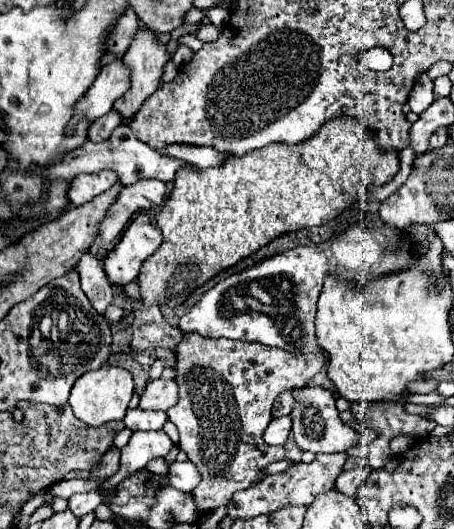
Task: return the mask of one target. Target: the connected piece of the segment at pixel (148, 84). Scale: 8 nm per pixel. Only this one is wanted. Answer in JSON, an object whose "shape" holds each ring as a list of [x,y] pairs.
{"shape":[[[143,27],[137,31],[137,37],[131,43],[131,47],[127,49],[127,53],[123,55],[123,61],[131,67],[131,89],[121,99],[115,101],[113,109],[121,115],[121,119],[125,123],[129,123],[131,117],[141,109],[143,101],[147,101],[147,97],[151,97],[151,93],[155,93],[159,89],[159,85],[163,85],[163,69],[165,69],[165,63],[169,61],[169,55],[165,51],[165,45],[155,41],[153,31]]]}

